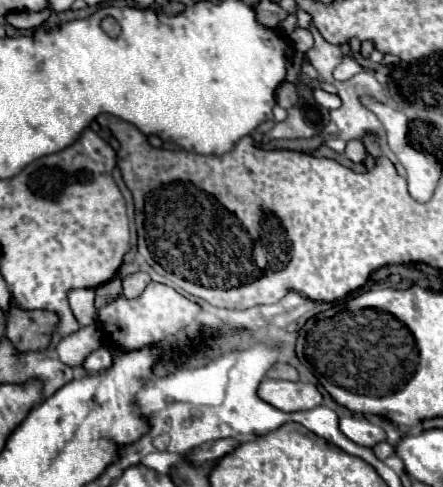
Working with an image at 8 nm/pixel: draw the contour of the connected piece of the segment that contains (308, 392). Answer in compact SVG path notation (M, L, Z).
M265 378L257 394L267 404L283 410L283 412L297 412L297 410L309 410L321 404L321 394L313 384L303 382L287 382L287 380L269 380Z

